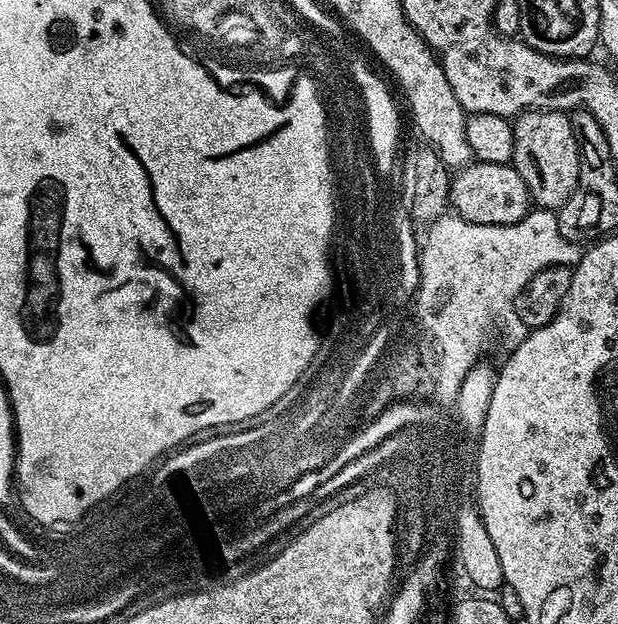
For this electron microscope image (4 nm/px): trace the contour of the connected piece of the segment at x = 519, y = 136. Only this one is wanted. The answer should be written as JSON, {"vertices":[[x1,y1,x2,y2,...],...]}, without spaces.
{"vertices":[[527,109,513,118,514,169,524,179,530,200,543,210,557,211,570,200,580,171,580,152,572,123,565,112,556,109]]}

